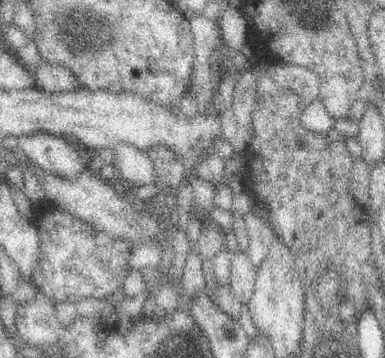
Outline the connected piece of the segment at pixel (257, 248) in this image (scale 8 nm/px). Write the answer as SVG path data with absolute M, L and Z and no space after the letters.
M246 212L243 215L245 221L246 234L248 235L248 248L245 250L249 256L250 262L258 268L260 263L264 260L268 249L272 244L274 232L266 226L251 212Z

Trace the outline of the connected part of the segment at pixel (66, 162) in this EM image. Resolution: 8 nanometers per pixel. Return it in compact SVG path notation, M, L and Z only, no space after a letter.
M39 130L28 134L28 136L24 136L24 138L20 139L19 148L31 158L31 162L36 167L46 169L46 171L54 171L58 175L73 177L87 166L79 154L74 151L72 142L67 142L63 136L46 131Z

